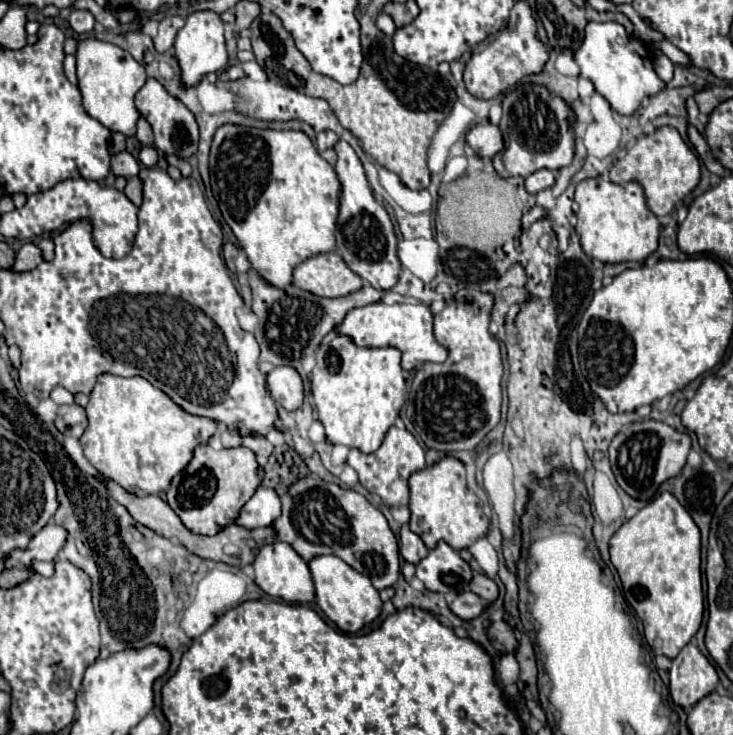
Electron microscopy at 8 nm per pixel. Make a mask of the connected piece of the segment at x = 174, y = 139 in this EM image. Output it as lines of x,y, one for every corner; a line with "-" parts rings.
147,78
145,86
135,96
135,106
141,112
141,116
151,124
155,134
155,146
157,150
165,154
175,154
179,158
189,158
197,152
199,144
199,126
195,122
193,112
175,96
171,96
161,82
155,78

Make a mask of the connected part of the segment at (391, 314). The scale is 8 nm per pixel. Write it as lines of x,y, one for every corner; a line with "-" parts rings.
375,302
363,308
355,308
345,316
339,326
341,334
353,338
357,346
367,348
381,348
381,346
395,346
403,352
403,370
415,370
425,362
445,362
449,350
441,346
433,336
433,312
423,302
405,302
387,306
383,302

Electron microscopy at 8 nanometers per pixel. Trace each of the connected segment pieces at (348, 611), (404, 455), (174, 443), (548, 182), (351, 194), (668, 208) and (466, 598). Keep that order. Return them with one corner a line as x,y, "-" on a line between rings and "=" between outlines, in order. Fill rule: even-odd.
315,556
309,560
309,570
315,582
315,600
321,610
333,620
343,632
357,632
365,624
371,624
381,612
381,598
379,592
373,588
371,580
343,562
339,556
=
391,426
379,450
365,454
357,448
351,448
347,464
357,470
361,484
369,492
381,496
385,506
407,506
409,504
409,482
407,480
415,470
425,468
425,450
419,446
419,442
409,430
405,428
399,430
397,426
=
101,374
85,410
89,418
89,426
81,436
85,458
103,476
115,480
135,496
165,492
173,476
193,458
193,448
207,444
219,426
219,422
211,418
185,412
165,392
141,376
123,378
=
537,170
537,172
533,172
531,176
525,178
525,190
529,194
537,194
545,188
551,188
553,182
555,182
555,176
553,176
551,170
=
339,140
335,144
337,164
335,172
341,182
341,198
339,198
339,218
337,218
337,252
345,260
345,264
367,280
377,290
389,290
397,284
401,262
397,258
397,238
391,224
391,218
383,206
379,206
373,198
369,182
365,178
365,170
355,150
=
671,126
657,128
649,136
639,136
635,146
627,150
623,158
619,158
611,168
611,182
625,184
625,182
637,182
641,184
647,206
655,216
665,216
673,212
675,204
683,200
701,178
699,170
699,158
693,154
693,150
683,142
679,132
=
461,592
457,594
457,598
451,602
451,610
455,616
459,616
461,620
473,620
483,612
483,602
477,594
473,592

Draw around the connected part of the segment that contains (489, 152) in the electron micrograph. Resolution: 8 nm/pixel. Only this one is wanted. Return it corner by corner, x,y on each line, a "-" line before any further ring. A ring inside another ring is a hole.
491,122
475,124
467,134
467,144
479,154
479,156
495,156
503,150
503,136
499,126

